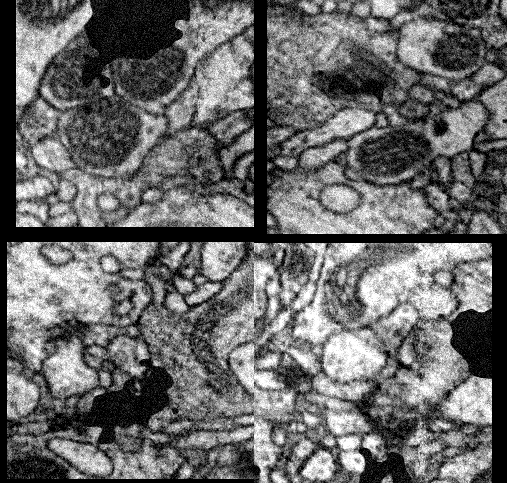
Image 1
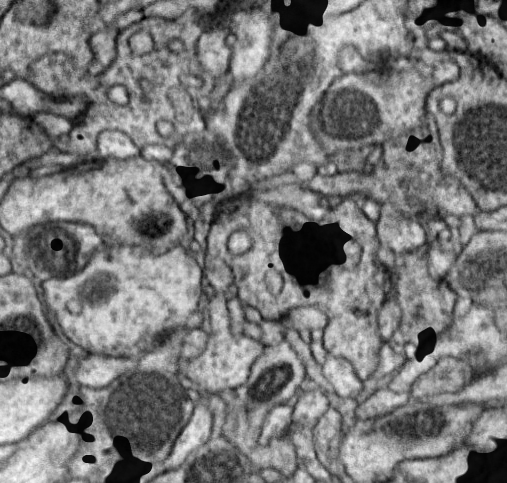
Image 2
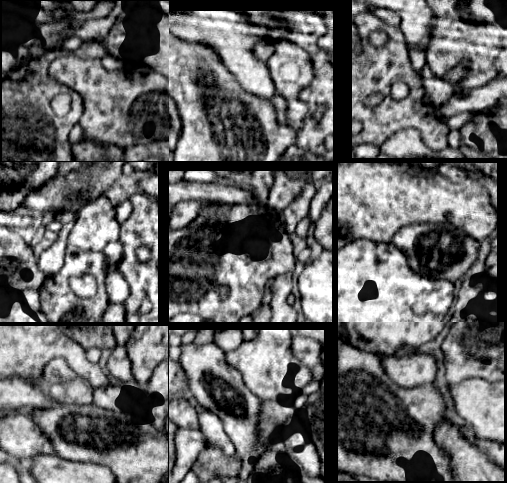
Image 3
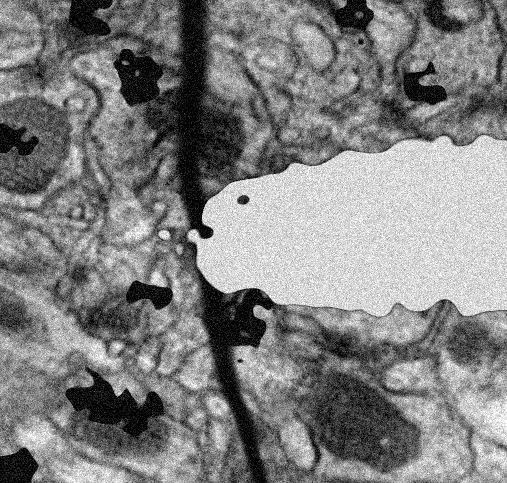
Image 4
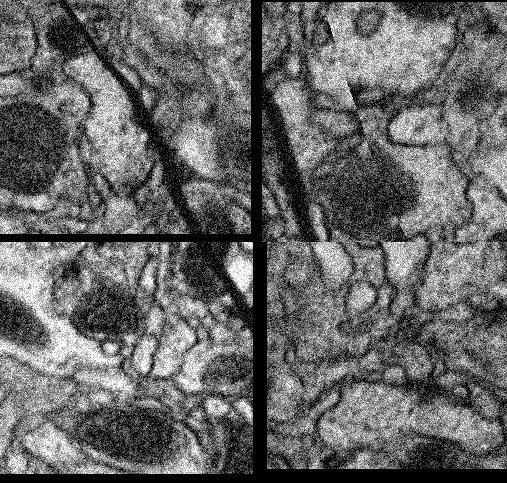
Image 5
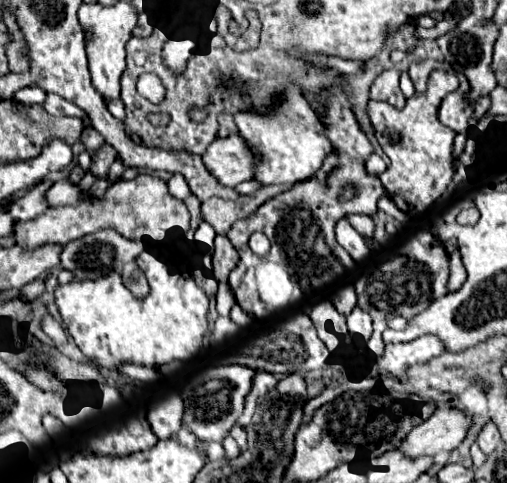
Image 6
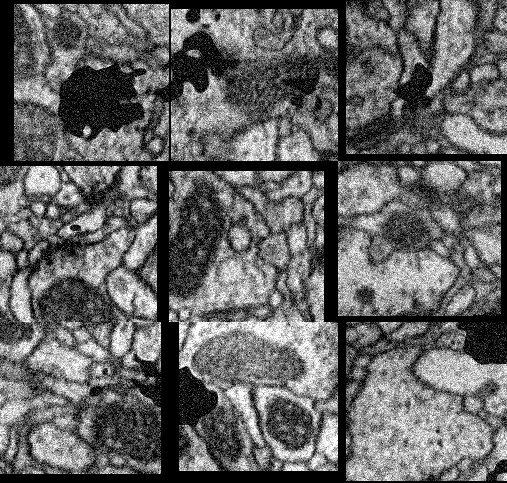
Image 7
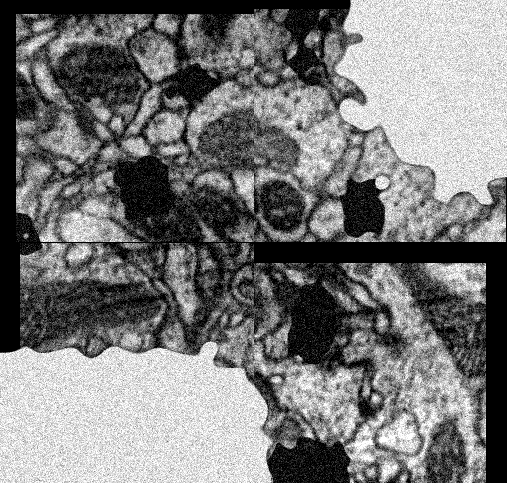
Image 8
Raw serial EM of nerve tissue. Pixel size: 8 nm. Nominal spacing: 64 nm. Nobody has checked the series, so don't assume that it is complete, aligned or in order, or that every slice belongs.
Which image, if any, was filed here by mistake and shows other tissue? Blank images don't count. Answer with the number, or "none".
1

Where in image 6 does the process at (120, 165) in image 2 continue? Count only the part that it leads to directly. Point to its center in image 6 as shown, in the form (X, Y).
(142, 209)

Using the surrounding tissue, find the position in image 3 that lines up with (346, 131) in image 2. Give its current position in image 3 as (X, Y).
(162, 132)

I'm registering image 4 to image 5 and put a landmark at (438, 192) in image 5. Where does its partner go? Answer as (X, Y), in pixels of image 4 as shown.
(440, 441)

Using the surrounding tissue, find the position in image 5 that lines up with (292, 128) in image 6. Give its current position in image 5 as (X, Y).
(212, 126)

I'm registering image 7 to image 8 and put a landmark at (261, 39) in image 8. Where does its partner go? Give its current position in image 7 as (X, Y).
(249, 281)

